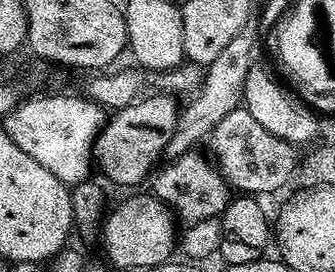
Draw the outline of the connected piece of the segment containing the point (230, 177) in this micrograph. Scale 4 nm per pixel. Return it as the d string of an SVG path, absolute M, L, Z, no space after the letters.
M244 109L227 113L227 117L223 117L223 121L219 121L217 128L209 135L207 147L210 147L217 154L215 166L221 172L225 182L229 184L230 188L236 189L241 193L261 193L257 191L279 190L284 183L288 184L290 182L291 172L299 159L299 155L297 156L293 152L296 151L294 144L267 133L263 129L263 125L259 125L259 121L255 121L255 117L251 117L251 113Z

